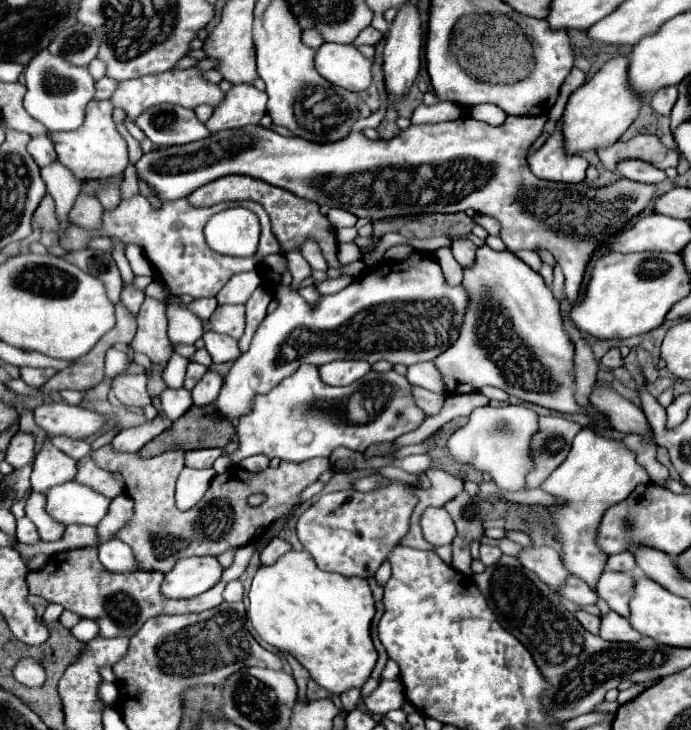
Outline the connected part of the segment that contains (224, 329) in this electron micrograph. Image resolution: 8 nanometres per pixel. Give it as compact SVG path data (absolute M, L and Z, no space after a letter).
M220 305L212 315L210 323L216 333L226 333L234 339L240 339L244 335L246 325L244 305Z

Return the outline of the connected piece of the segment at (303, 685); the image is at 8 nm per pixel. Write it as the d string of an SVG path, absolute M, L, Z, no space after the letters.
M282 652L287 658L291 669L293 670L293 677L295 678L298 687L298 699L300 701L307 701L307 683L310 679L309 672L294 658L292 655Z

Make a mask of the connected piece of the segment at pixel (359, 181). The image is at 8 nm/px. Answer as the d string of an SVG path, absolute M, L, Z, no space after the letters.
M540 115L540 117L508 117L504 125L500 127L492 127L488 123L482 123L482 121L476 121L472 117L460 117L456 121L446 121L446 123L436 123L436 125L410 125L408 129L400 131L396 137L388 139L388 141L380 141L380 139L368 139L364 133L352 133L348 135L346 139L342 141L336 141L336 143L310 143L306 139L294 139L294 137L284 137L284 135L278 135L274 133L272 129L266 129L262 125L254 125L254 127L242 127L242 129L226 129L226 131L218 131L218 133L212 133L210 137L202 139L202 141L194 141L194 143L188 143L188 145L180 145L180 147L170 147L166 151L152 151L152 153L146 153L142 155L142 159L136 163L136 171L138 171L138 177L142 177L150 187L158 189L158 195L164 199L164 201L174 201L174 199L182 199L182 197L188 197L194 189L218 179L218 177L224 177L224 175L250 175L250 177L256 177L256 179L262 179L270 185L276 185L276 187L282 187L298 197L304 197L308 201L314 201L318 205L328 205L328 207L338 207L338 209L344 209L344 211L350 211L352 215L356 217L366 217L370 221L378 221L378 219L390 219L390 217L412 217L412 215L422 215L422 213L458 213L458 211L468 211L468 209L474 209L476 213L480 215L490 215L494 217L502 229L500 229L500 239L506 243L506 249L516 253L516 251L522 251L522 249L530 249L530 251L550 251L556 261L560 263L560 267L564 269L564 277L566 277L566 293L568 293L568 301L570 305L578 301L578 295L580 295L580 287L582 287L582 279L584 279L584 271L586 271L586 265L592 257L592 253L602 245L606 243L610 237L614 237L616 233L620 233L636 215L640 215L656 197L658 197L658 187L656 185L648 185L648 183L634 183L630 179L618 179L610 185L604 185L604 187L590 187L588 183L554 183L554 181L542 181L538 179L530 167L528 167L528 161L526 161L526 155L528 155L528 147L536 141L536 137L542 133L544 129L544 123L546 123L546 115Z

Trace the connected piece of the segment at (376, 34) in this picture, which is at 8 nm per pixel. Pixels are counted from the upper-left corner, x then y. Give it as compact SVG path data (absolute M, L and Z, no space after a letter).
M366 27L360 31L360 35L354 39L354 45L376 45L382 39L382 33L374 27Z

